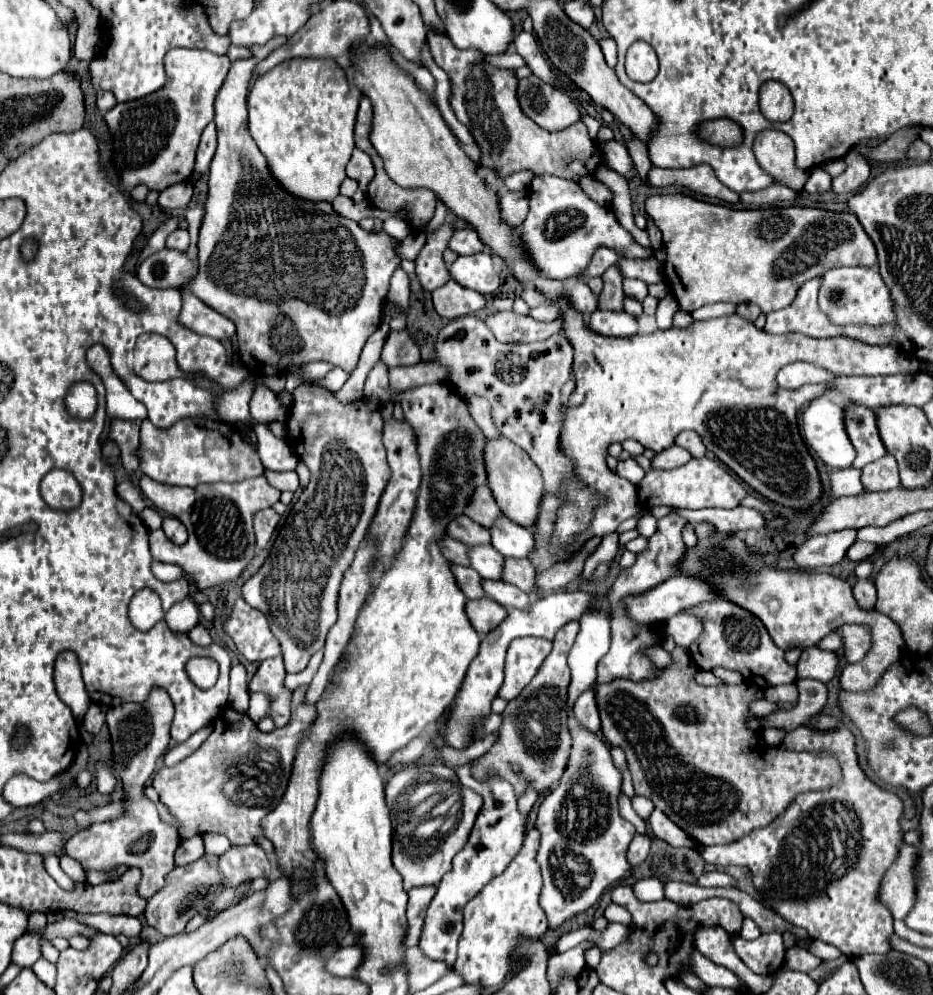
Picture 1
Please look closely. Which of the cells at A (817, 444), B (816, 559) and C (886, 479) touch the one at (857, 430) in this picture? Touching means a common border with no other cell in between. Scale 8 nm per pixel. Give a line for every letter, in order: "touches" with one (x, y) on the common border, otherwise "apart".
A: touches (848, 435)
B: apart
C: touches (874, 461)

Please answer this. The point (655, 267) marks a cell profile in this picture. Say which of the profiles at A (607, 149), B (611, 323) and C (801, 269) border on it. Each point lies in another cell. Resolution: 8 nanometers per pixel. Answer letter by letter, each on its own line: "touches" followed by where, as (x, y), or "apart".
A: apart
B: apart
C: touches (662, 272)

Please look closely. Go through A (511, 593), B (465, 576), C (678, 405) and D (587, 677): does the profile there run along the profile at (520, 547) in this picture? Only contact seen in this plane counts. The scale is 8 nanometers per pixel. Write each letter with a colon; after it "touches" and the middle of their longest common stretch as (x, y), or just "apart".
A: apart
B: apart
C: touches (533, 542)
D: apart

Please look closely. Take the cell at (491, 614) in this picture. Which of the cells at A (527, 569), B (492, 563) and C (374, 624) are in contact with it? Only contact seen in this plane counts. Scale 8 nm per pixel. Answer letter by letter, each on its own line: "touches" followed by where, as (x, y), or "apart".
A: apart
B: apart
C: touches (470, 621)

